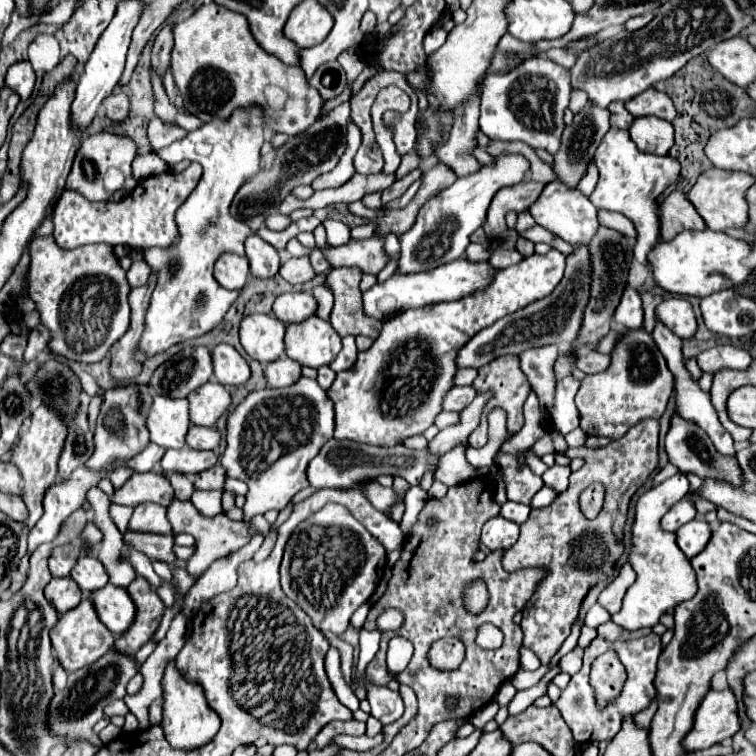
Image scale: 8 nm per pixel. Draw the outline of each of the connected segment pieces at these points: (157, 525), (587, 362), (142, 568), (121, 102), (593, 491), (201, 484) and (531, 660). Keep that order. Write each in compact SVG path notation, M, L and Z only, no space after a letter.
M138 504L128 522L128 530L148 534L172 534L172 526L166 518L166 508L156 504Z
M588 352L584 356L580 356L576 360L576 368L582 370L584 374L598 374L598 372L604 372L610 364L610 358L604 356L604 354L598 354L598 352Z
M126 544L124 552L128 552L128 556L130 556L130 564L132 564L134 570L138 572L138 576L144 576L144 578L152 584L152 588L156 590L156 588L160 586L160 578L156 576L154 568L152 568L152 562L150 562L140 550L136 550L136 548L130 546L130 544Z
M122 90L106 96L102 106L106 110L106 116L114 122L122 122L128 116L128 96Z
M602 484L588 486L588 488L580 494L582 512L584 512L588 518L596 518L596 516L598 516L600 508L602 508L602 502L604 502L604 486L602 486Z
M218 464L216 468L210 468L206 472L200 472L194 476L194 488L196 490L222 490L222 478L226 478L226 472Z
M522 646L520 649L520 666L525 670L534 671L540 668L540 660L538 660L538 656L534 652L530 652L528 648Z

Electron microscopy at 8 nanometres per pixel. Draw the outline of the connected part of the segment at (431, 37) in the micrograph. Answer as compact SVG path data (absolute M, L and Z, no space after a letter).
M433 27L424 38L425 52L432 54L434 50L438 50L438 48L444 44L446 34L448 34L448 32L446 32L446 30L444 30L442 27Z

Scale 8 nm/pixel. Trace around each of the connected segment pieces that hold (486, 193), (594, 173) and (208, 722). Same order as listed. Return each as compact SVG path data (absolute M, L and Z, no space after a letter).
M502 154L496 158L494 166L482 166L478 174L470 174L458 178L452 186L442 190L436 198L428 200L414 222L414 226L400 236L400 254L396 258L398 268L396 274L414 274L434 270L436 266L454 262L464 256L466 246L470 244L470 236L478 230L486 220L486 210L490 206L492 196L504 188L524 180L530 170L530 162L522 154Z
M592 160L592 162L588 164L588 168L586 168L586 174L584 174L582 180L578 182L578 188L582 190L582 194L590 196L590 194L594 192L596 184L598 184L598 168L596 168L596 162Z
M170 664L164 672L164 718L160 726L164 730L166 740L176 750L196 750L196 748L206 746L220 728L220 718L206 704L202 688L186 682L182 674L178 674L174 664Z

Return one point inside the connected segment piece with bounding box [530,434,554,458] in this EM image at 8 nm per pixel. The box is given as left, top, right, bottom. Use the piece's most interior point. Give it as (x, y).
(544, 446)

